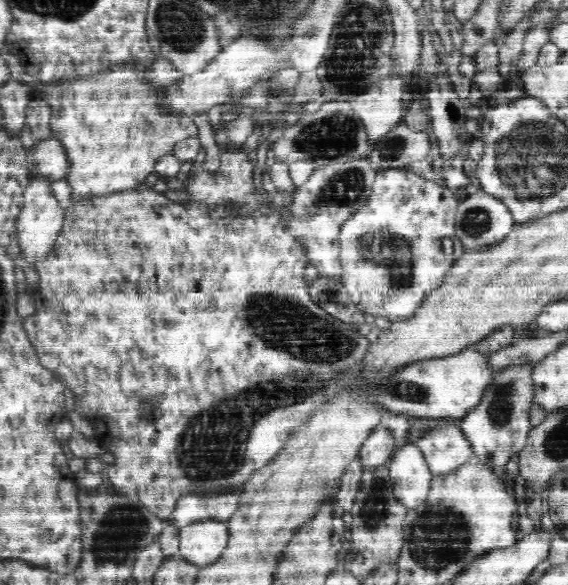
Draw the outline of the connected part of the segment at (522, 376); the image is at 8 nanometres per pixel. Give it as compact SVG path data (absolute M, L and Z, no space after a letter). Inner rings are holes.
M535 362L508 365L495 373L493 383L484 393L483 399L467 417L463 417L461 431L469 442L472 453L477 453L484 465L503 467L513 455L521 453L528 440L533 425L529 422L529 412L533 399L533 367Z

